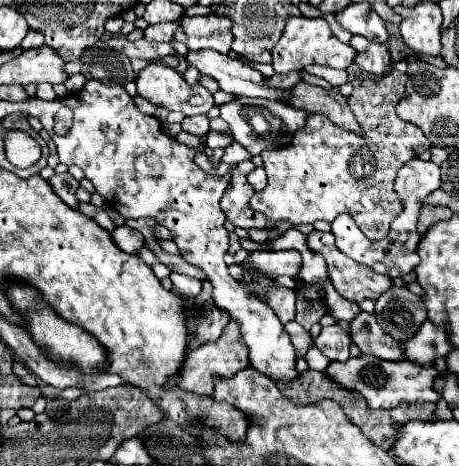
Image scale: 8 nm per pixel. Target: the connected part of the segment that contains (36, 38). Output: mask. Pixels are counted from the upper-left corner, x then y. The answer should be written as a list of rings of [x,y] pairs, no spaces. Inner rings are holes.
[[[29,30],[29,34],[25,36],[25,40],[21,42],[21,50],[31,50],[31,48],[41,48],[45,42],[43,42],[43,34],[39,32],[33,32]]]

